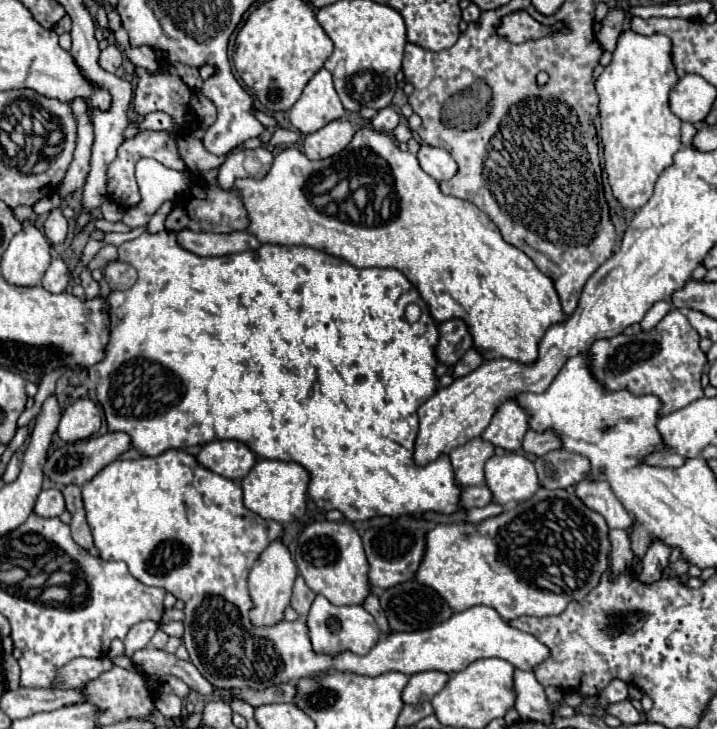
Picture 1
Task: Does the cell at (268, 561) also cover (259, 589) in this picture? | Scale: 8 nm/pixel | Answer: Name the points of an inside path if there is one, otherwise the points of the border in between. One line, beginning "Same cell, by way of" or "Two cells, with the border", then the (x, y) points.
Same cell, by way of (272, 576)

